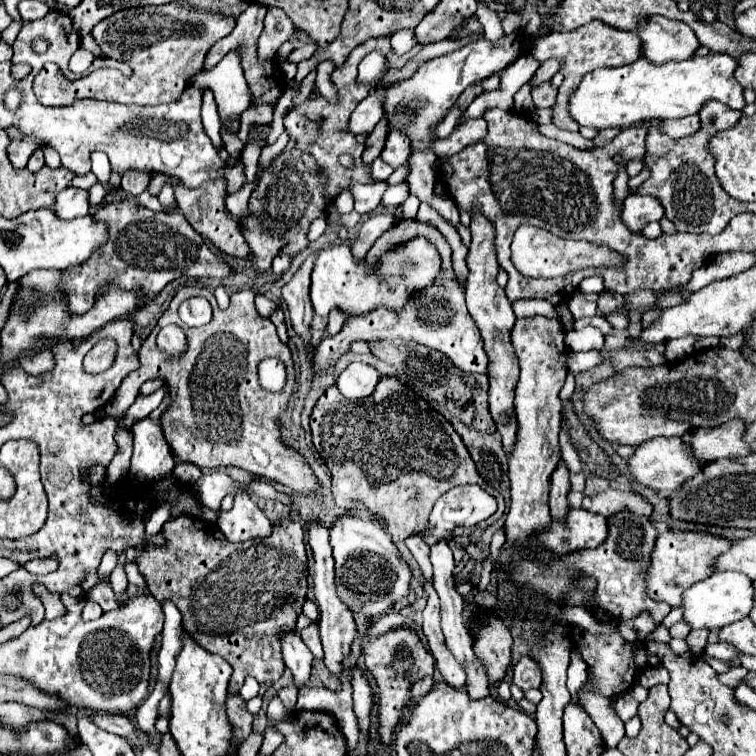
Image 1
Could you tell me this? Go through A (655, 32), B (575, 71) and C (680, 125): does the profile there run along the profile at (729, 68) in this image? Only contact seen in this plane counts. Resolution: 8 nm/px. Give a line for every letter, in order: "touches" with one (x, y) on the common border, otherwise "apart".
A: touches (665, 62)
B: touches (581, 81)
C: touches (680, 117)

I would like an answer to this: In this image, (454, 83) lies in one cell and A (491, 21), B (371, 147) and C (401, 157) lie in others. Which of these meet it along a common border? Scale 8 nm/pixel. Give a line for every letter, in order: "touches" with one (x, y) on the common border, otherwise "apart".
A: touches (493, 41)
B: touches (387, 122)
C: touches (408, 139)

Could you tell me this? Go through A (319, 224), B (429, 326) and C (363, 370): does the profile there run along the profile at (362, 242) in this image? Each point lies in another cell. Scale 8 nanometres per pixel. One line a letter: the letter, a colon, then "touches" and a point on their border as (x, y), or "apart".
A: apart
B: touches (380, 236)
C: apart

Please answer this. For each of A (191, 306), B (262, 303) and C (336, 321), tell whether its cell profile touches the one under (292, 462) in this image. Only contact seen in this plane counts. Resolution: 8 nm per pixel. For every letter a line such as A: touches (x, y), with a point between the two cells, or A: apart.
A: touches (187, 299)
B: touches (256, 307)
C: apart

